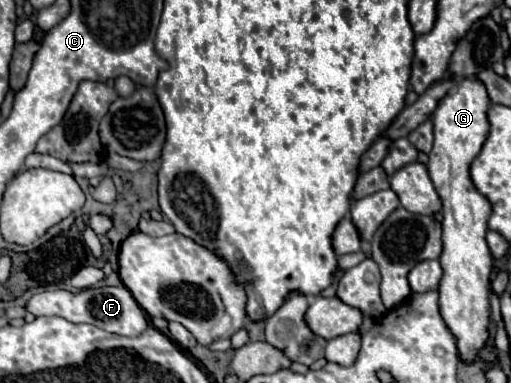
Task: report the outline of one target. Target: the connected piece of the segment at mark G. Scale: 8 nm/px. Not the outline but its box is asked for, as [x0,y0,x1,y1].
[428,79,492,363]

